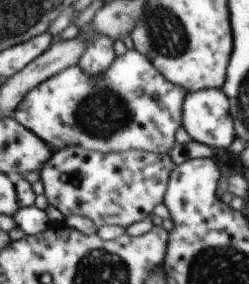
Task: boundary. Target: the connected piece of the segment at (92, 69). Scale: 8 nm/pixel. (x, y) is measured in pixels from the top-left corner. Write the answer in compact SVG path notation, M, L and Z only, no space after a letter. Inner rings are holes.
M95 35L89 41L89 45L87 45L89 49L80 64L91 77L103 75L111 67L111 63L115 63L115 59L118 57L113 51L113 43L113 39L105 37L105 35Z

